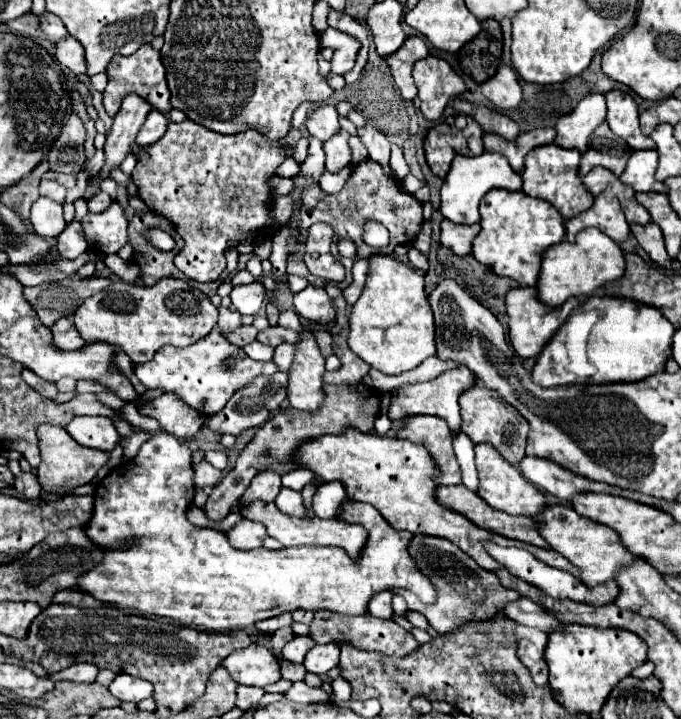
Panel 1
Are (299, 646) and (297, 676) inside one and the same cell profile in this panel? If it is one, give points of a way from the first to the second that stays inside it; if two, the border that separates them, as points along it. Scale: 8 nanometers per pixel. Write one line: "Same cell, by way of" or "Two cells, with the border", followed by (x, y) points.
Two cells, with the border (281, 658), (295, 664), (303, 663)

